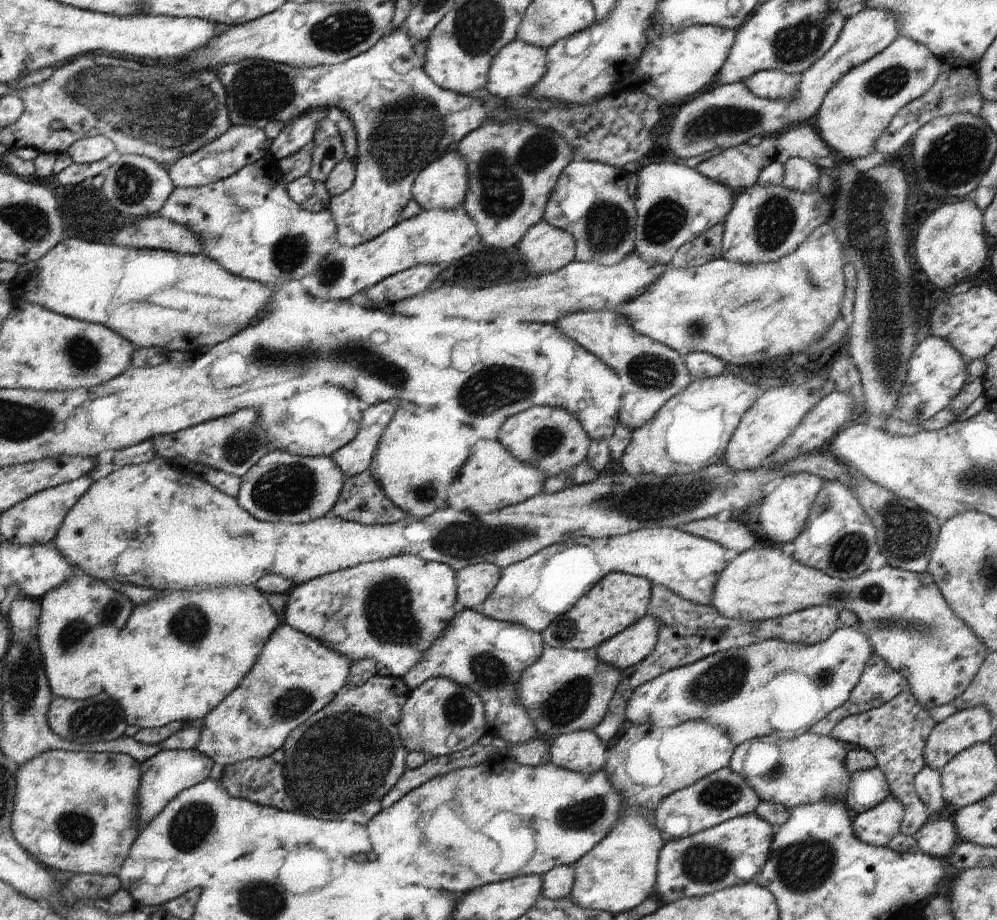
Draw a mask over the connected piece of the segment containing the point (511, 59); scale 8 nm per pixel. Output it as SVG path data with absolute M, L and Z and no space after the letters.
M519 40L510 42L491 61L484 93L502 101L528 96L529 91L542 79L547 70L546 52L546 49L540 49Z

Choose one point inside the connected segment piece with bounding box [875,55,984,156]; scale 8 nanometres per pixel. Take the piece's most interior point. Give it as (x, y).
(956, 90)

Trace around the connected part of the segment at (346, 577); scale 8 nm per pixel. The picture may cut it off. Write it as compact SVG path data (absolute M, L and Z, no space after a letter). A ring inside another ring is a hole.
M404 554L363 563L296 585L287 599L282 613L284 621L291 628L316 638L339 654L346 655L352 662L373 659L380 667L388 668L392 677L397 678L403 678L421 660L423 653L443 634L459 609L455 571L446 564L424 561L419 557ZM326 622L332 622L336 626L342 624L346 632L344 642L333 645L328 640L332 636L340 638L340 628L336 632L330 632Z

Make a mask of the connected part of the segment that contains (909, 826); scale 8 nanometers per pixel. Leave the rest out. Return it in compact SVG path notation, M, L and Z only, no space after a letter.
M903 691L882 707L844 718L829 733L836 741L844 741L856 748L868 750L874 756L877 768L886 778L891 796L900 802L904 810L900 835L914 837L930 817L928 808L916 795L913 781L916 774L927 766L923 751L925 741L934 726L935 722L924 706L919 704L910 691Z

